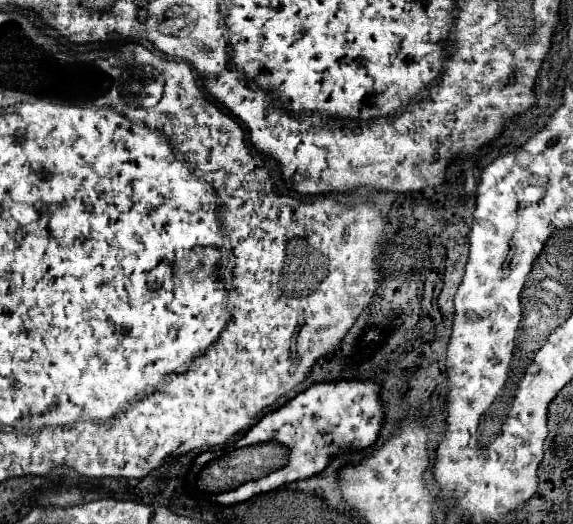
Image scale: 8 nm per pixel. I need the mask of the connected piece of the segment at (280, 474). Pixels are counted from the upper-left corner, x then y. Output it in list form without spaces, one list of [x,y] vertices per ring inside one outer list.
[[[342,380],[342,382],[324,382],[314,384],[290,402],[286,402],[282,408],[268,412],[256,426],[248,430],[234,446],[254,446],[264,442],[276,442],[284,448],[288,448],[288,462],[280,468],[270,472],[264,478],[246,482],[234,490],[228,490],[224,494],[210,496],[210,502],[220,506],[234,506],[238,502],[246,502],[258,494],[276,490],[284,484],[310,478],[318,472],[322,472],[328,466],[328,460],[338,454],[344,448],[368,448],[376,442],[380,424],[382,424],[384,412],[380,408],[378,400],[378,384],[370,384],[370,380]]]

